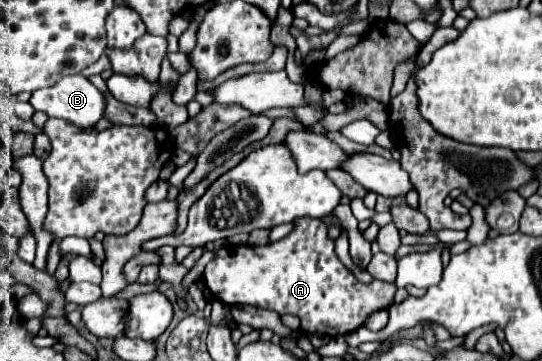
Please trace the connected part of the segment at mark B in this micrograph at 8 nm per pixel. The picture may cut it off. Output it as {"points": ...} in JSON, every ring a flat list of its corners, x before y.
{"points":[[67,75,65,79,59,79,55,85,33,91,29,103,35,107,35,111,43,111,49,117,65,119,77,127,93,127,103,117,105,99,99,93,99,89,83,75]]}

